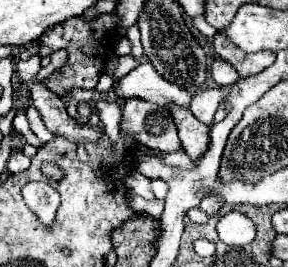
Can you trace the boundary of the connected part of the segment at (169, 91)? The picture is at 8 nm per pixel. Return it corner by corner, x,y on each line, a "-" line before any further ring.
140,63
136,69
132,69
128,75
124,75
120,79
120,85
116,85
114,89
110,89
108,93
98,93
94,89
90,91
82,91
82,89
74,89
68,99
66,99
66,109
70,117
76,117
76,103
78,101
116,101
116,97
140,97
146,99
150,103
156,105
178,105
178,107
190,107
192,101
192,93
188,93
186,89
178,87
176,83
166,81
162,75
158,75
158,71
148,63

